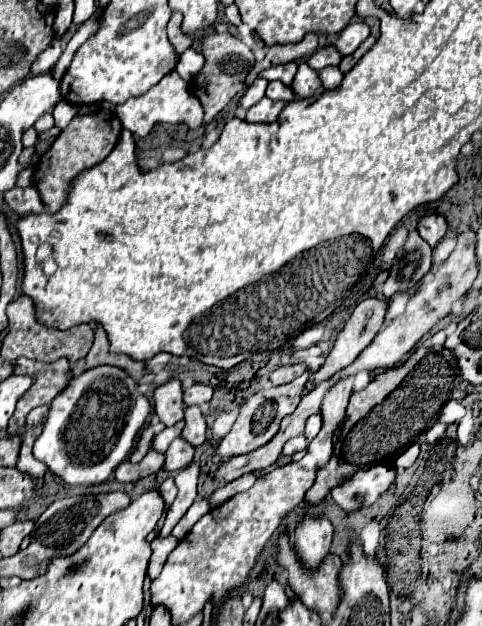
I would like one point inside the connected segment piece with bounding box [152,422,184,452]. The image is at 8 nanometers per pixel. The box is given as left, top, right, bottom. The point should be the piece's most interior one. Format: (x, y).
(161, 441)

